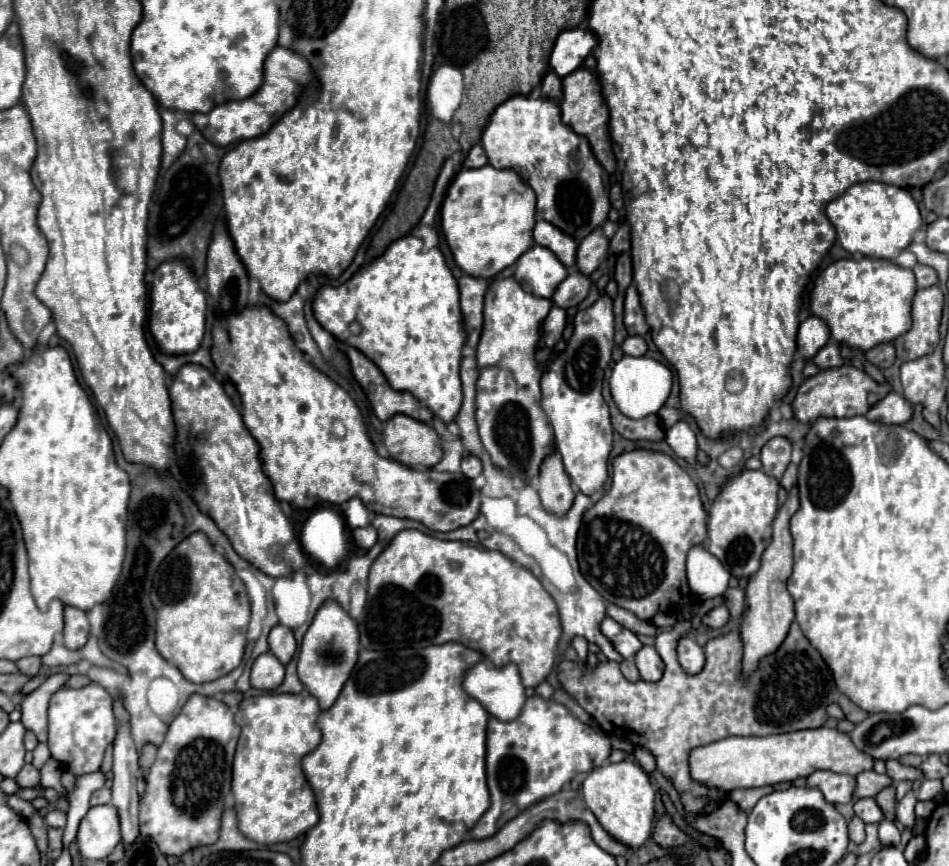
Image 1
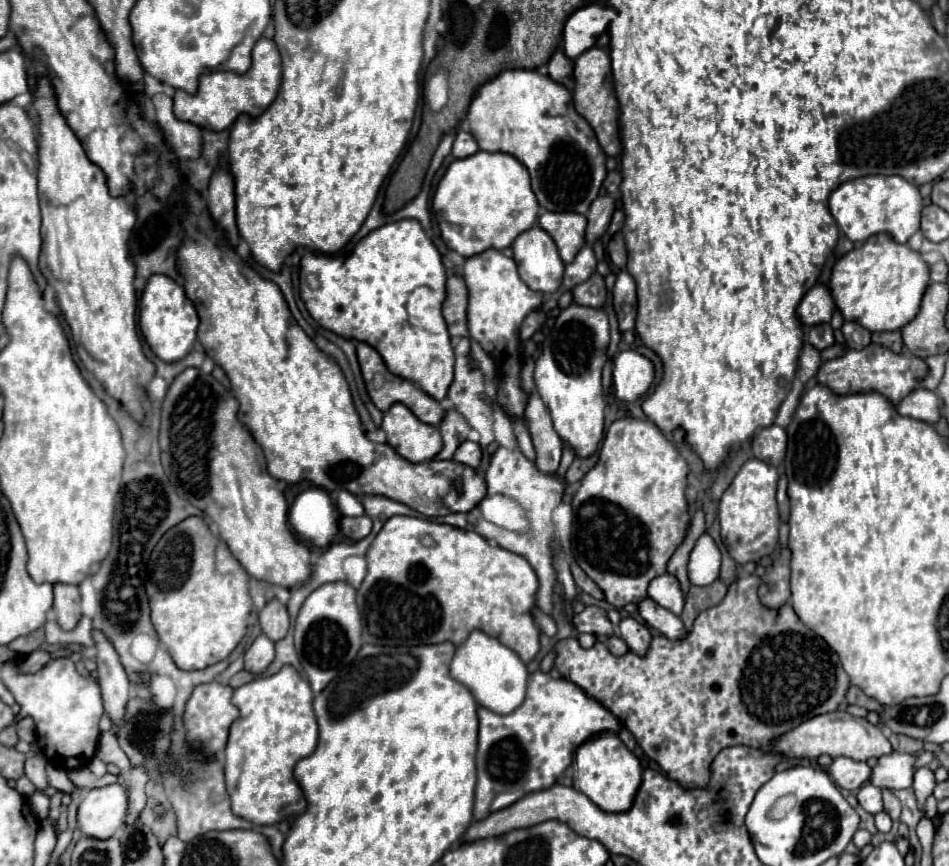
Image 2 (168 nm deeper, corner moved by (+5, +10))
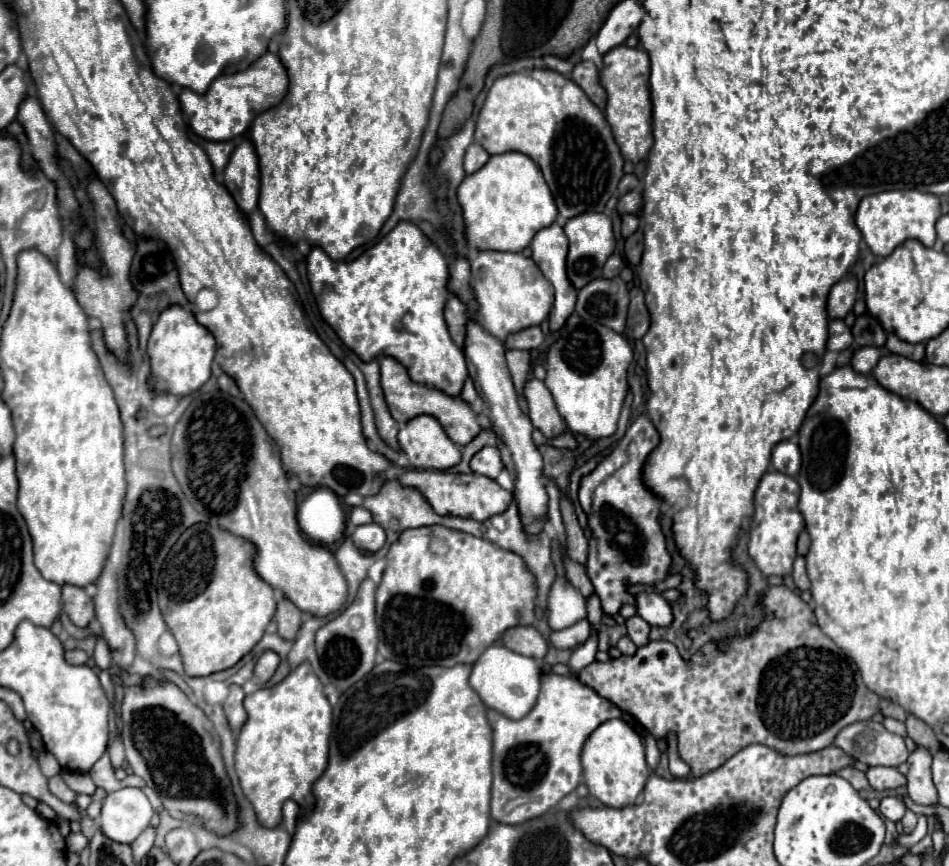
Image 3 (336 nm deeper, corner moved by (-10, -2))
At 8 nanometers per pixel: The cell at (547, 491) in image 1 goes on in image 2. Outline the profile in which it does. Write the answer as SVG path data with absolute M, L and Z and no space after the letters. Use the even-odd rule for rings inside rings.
M527 359L523 363L521 371L521 387L529 393L529 403L525 409L525 419L529 425L529 433L535 445L535 465L541 473L545 475L555 475L561 463L561 451L563 451L563 441L553 429L551 417L547 407L543 405L541 397L535 391L533 383L533 361Z

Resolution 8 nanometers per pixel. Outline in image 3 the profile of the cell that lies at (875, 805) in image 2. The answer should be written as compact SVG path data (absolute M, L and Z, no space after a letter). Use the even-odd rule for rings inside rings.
M884 797L880 803L880 813L892 821L900 821L904 817L906 805L900 797Z

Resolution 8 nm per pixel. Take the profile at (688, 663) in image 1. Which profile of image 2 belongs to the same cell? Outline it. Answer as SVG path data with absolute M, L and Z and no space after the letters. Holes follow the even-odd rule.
M645 599L639 603L639 615L647 621L647 625L657 629L661 635L665 635L671 641L685 639L685 635L687 635L683 621L679 617L675 617L671 611L657 605L653 599Z

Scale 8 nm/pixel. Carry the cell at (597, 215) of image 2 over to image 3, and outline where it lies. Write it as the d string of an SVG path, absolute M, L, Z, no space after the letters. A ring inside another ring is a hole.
M638 189L626 193L624 197L618 199L618 211L620 211L620 215L624 215L624 213L638 213L640 205L642 205L642 193Z

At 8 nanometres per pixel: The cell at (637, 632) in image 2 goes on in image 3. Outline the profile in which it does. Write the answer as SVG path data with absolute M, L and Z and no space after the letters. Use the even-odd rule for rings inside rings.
M634 615L630 619L626 619L626 629L628 629L628 637L640 647L648 643L648 633L650 633L650 625L640 619L640 615Z

